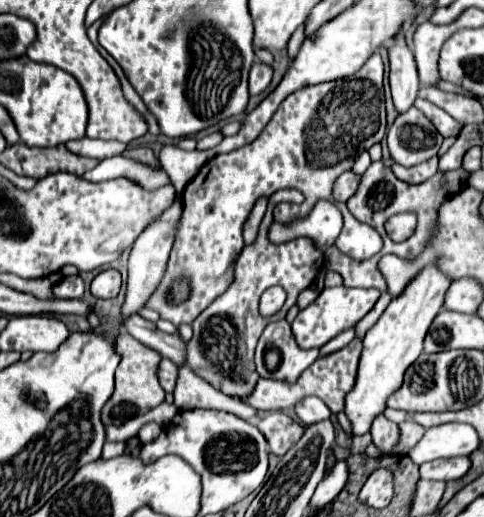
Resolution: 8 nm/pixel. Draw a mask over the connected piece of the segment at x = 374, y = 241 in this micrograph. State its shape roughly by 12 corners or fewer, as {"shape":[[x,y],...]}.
{"shape":[[346,207],[334,245],[356,261],[380,253],[382,237]]}

